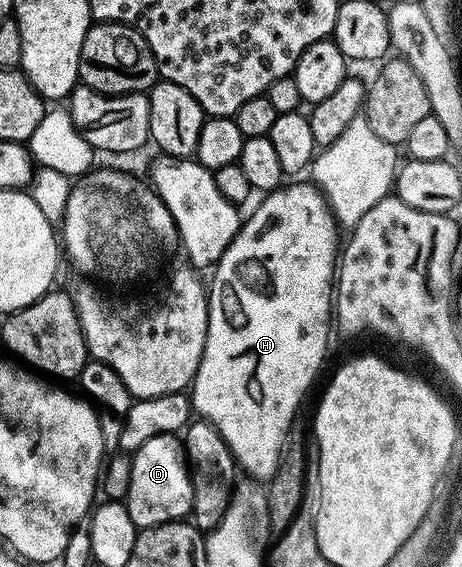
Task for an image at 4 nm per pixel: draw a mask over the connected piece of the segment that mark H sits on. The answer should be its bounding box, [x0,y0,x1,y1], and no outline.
[188,182,340,482]

